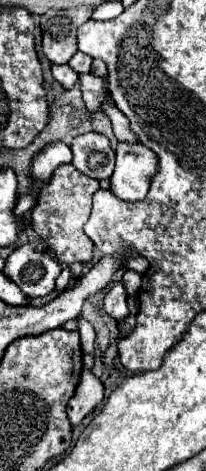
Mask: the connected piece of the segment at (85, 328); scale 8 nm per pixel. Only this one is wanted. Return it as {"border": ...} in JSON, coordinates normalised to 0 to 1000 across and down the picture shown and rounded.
{"border":[[[393,673],[369,675],[369,679],[383,686],[379,703],[388,711],[398,745],[437,754],[456,754],[456,724],[466,711],[447,690]]]}

